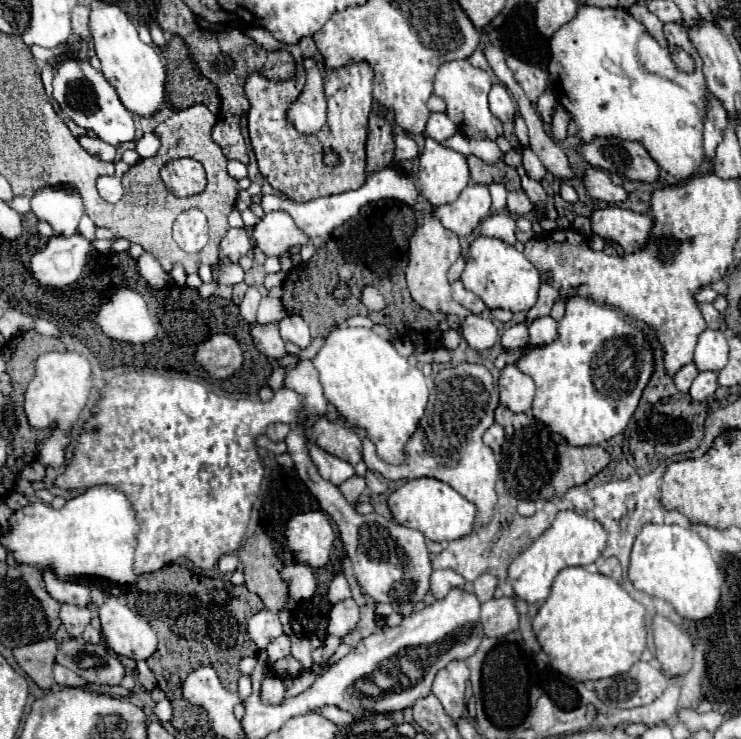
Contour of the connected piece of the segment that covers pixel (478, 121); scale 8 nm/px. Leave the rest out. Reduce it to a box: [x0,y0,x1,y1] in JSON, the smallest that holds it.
[434,59,502,139]

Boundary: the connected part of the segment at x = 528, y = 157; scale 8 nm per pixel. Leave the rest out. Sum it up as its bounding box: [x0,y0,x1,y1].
[522,149,546,181]

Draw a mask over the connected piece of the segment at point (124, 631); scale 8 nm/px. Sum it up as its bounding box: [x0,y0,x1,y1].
[100,597,158,661]

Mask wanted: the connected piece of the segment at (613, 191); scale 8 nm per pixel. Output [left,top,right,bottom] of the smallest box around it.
[582,167,628,205]

